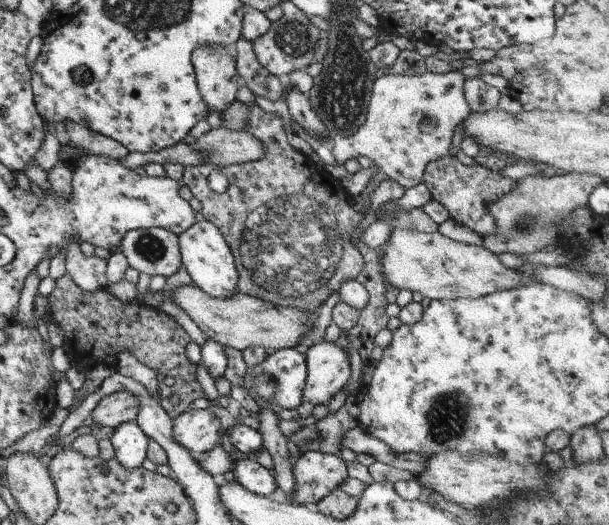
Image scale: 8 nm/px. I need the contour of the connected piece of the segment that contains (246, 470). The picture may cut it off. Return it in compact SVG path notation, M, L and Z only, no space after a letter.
M240 459L231 472L234 480L248 492L266 497L278 488L271 472L259 466L254 459Z

